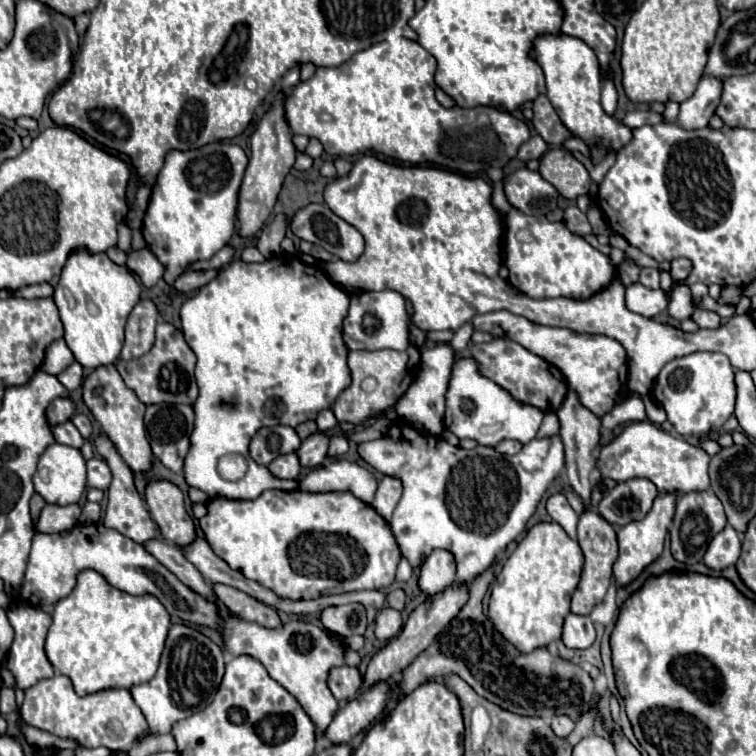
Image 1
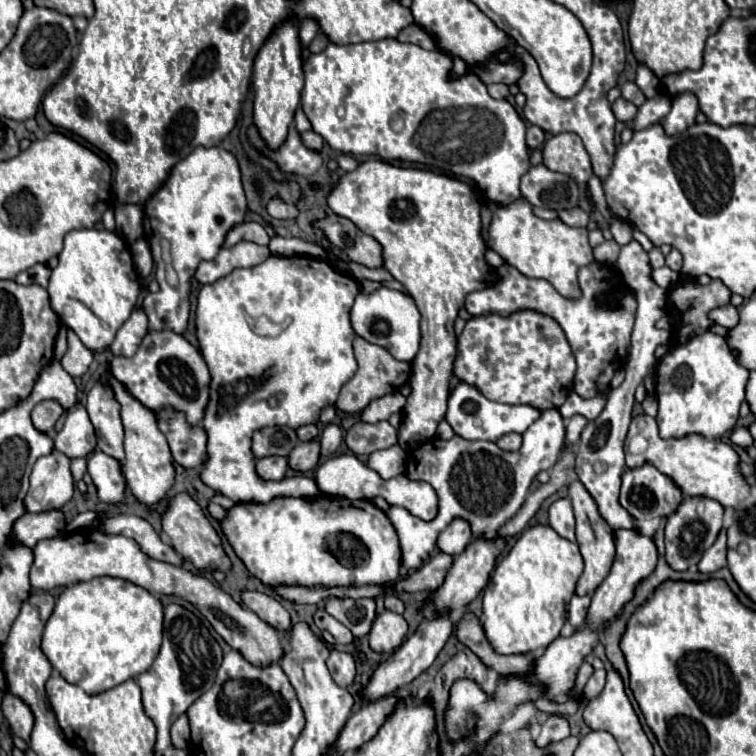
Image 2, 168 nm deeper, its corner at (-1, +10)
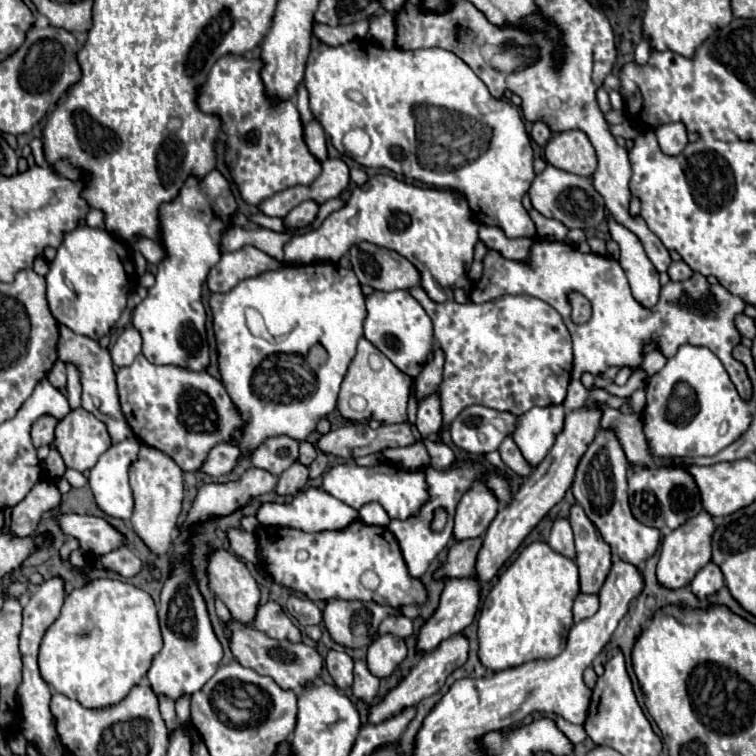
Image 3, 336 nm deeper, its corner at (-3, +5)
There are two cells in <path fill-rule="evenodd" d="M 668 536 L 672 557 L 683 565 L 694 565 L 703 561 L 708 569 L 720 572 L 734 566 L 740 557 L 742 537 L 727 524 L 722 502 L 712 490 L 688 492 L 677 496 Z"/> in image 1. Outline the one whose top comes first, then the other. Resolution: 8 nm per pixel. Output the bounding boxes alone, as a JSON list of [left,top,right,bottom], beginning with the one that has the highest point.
[[668,490,727,565],[702,524,741,572]]

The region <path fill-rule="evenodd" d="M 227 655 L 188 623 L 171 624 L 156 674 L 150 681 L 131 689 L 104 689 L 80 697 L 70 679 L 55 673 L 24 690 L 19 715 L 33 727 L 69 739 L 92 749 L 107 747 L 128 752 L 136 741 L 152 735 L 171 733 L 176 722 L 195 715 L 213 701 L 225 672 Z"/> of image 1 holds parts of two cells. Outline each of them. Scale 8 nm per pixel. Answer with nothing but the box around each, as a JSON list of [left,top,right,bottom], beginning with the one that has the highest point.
[[129,623,227,735],[19,673,150,752]]

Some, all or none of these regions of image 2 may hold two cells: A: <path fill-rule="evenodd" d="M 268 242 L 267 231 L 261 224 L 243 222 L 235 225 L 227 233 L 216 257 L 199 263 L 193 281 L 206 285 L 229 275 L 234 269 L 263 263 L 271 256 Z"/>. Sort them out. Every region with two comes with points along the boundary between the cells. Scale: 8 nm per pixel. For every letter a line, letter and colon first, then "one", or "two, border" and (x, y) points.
A: two, border (267, 246), (250, 240), (240, 240), (232, 246), (222, 248)

